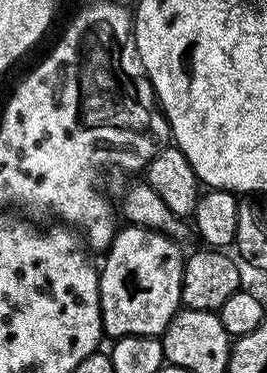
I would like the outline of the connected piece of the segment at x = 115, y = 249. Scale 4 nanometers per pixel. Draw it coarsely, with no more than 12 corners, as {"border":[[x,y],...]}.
{"border":[[123,225],[98,275],[103,335],[161,336],[184,250]]}

